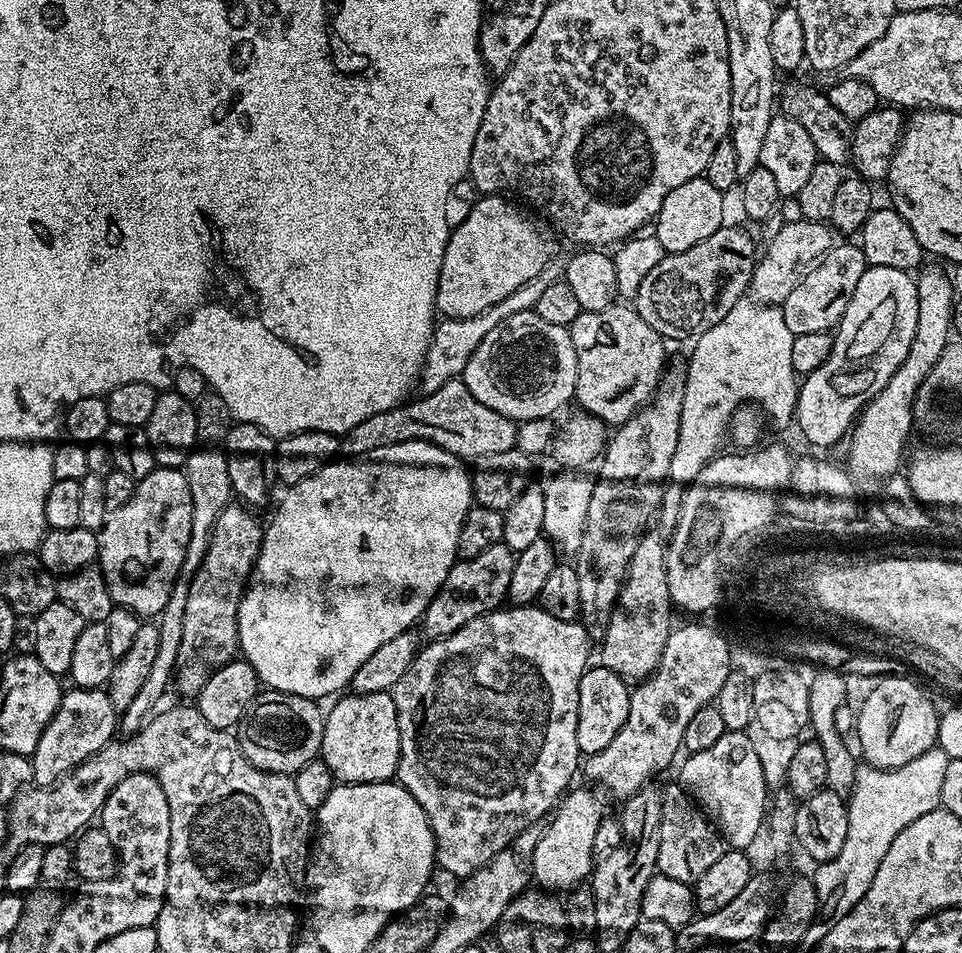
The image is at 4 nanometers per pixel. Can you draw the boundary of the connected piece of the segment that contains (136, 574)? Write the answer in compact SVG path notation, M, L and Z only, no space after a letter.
M157 466L150 474L146 474L146 478L137 480L130 502L126 502L126 506L111 509L103 528L98 533L100 541L98 567L104 572L113 605L128 608L140 618L159 617L164 611L166 602L172 597L172 587L181 579L180 568L186 558L191 529L190 486L179 467Z

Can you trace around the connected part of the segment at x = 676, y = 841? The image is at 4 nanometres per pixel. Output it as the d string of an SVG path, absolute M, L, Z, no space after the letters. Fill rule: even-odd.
M673 782L662 795L662 822L658 834L659 875L678 878L678 882L692 886L702 878L706 870L714 866L714 862L726 851L725 841L715 823L698 807L695 800L684 791L679 783Z

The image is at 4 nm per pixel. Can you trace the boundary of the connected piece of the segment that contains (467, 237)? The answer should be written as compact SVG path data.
M483 195L478 199L480 200L469 210L464 220L449 233L447 248L443 254L439 290L436 291L436 308L445 319L474 317L496 305L530 278L534 278L557 253L557 233L543 217L534 212L529 213L529 217L526 216L516 208L518 206L511 199L502 196Z

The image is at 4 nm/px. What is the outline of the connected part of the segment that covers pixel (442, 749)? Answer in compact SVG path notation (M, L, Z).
M504 606L497 611L488 612L485 616L479 616L470 622L466 622L466 626L454 630L452 634L444 636L441 640L425 643L420 651L416 653L414 662L408 667L406 674L402 674L402 678L398 678L396 687L391 689L391 694L394 698L394 706L398 710L398 734L400 735L400 761L396 767L395 779L409 794L412 795L414 802L418 802L418 806L422 806L422 810L430 822L430 830L436 839L437 865L439 865L441 869L444 867L450 875L457 876L457 878L463 878L470 874L474 874L480 868L487 868L489 862L492 861L502 849L508 847L515 836L529 831L529 829L535 825L532 824L535 820L542 819L548 810L550 812L557 805L557 802L569 787L568 782L571 780L572 774L575 770L577 773L578 765L582 760L582 753L578 746L578 686L580 685L580 680L583 678L584 673L587 672L590 667L590 661L588 661L587 631L589 632L589 629L585 627L583 623L577 622L576 620L559 620L550 614L546 614L546 610L542 610L539 606Z

